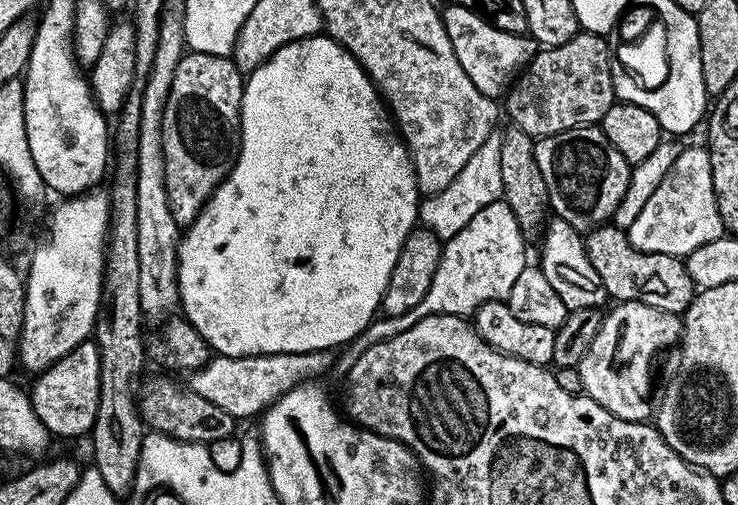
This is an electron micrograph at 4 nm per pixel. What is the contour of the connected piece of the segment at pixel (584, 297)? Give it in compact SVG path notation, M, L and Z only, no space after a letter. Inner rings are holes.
M552 218L547 221L542 233L540 260L538 267L546 274L546 282L554 286L558 298L569 310L574 308L600 308L603 300L609 299L609 294L602 286L602 278L598 270L594 270L594 262L588 257L588 245L585 237L577 232L565 220Z

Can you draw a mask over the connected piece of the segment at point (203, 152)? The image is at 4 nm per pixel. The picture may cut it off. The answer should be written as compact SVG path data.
M185 51L178 70L174 70L166 110L162 110L162 154L170 214L181 226L196 221L206 201L232 171L240 153L240 111L245 83L235 60L218 54Z

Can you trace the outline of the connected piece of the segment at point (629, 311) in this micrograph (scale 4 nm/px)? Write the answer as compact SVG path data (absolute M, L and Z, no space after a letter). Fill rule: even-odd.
M626 300L615 305L612 313L600 321L598 334L590 342L590 350L579 362L583 395L598 402L607 412L623 420L644 422L653 415L652 359L664 344L675 345L682 331L677 313L663 312L642 302Z

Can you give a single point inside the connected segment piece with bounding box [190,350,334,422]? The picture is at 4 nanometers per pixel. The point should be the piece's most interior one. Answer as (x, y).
(244, 386)

